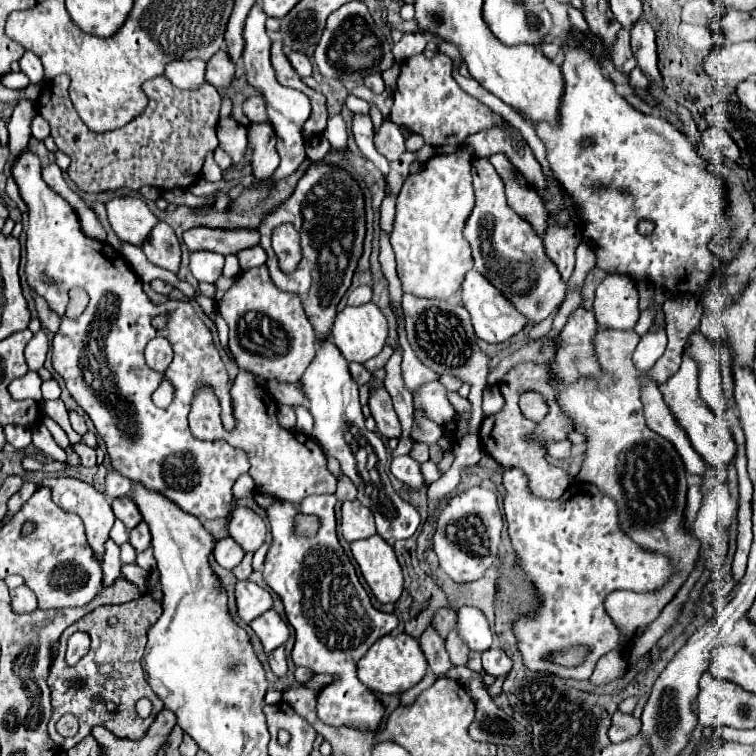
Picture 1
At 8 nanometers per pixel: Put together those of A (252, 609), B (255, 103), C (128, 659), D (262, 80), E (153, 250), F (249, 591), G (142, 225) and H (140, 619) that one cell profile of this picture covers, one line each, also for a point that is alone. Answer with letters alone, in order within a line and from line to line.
A F
B
C H
D
E
G

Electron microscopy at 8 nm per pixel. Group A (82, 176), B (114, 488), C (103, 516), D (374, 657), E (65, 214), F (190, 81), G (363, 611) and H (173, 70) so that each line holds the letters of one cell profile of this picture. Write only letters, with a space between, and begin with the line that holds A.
A
B
C
D
E
F H
G

